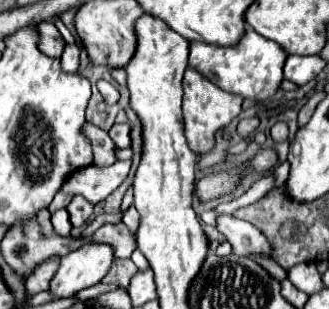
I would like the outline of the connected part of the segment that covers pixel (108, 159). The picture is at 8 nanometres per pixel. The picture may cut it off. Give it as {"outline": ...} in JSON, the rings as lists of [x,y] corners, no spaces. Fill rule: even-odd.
{"outline":[[[85,122],[81,132],[89,138],[91,148],[93,148],[93,162],[91,162],[91,166],[97,166],[97,168],[111,166],[115,162],[115,154],[113,154],[115,152],[115,144],[109,138],[109,134],[105,130],[97,128],[91,122]]]}

